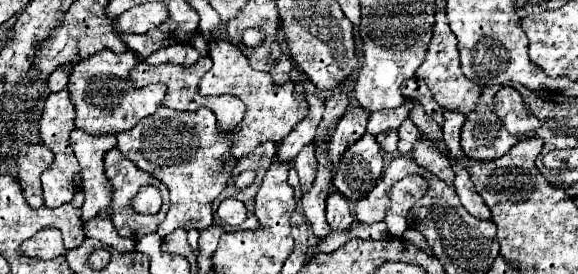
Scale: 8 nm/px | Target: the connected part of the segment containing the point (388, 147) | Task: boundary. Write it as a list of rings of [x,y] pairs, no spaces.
[[[382,132],[382,134],[378,134],[376,138],[378,138],[378,144],[380,144],[380,148],[382,148],[384,152],[388,152],[388,154],[396,152],[398,132]]]

